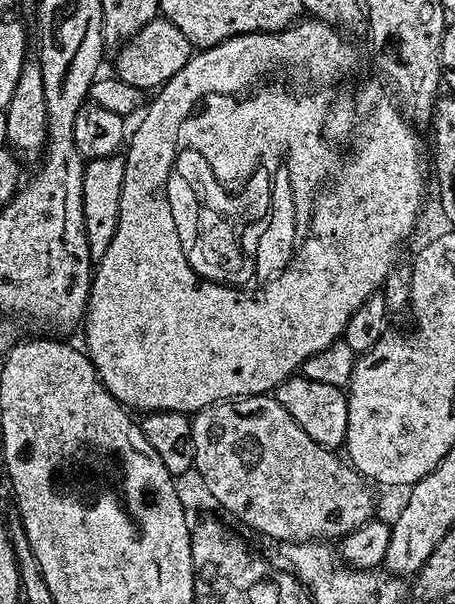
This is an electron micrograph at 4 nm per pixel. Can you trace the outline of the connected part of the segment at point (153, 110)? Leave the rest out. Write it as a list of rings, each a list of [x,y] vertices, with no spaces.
[[[308,17],[292,24],[291,27],[285,27],[282,31],[275,33],[257,33],[254,35],[235,35],[226,41],[222,41],[213,47],[205,47],[197,50],[191,59],[170,77],[155,92],[152,104],[148,107],[148,112],[140,119],[140,124],[136,127],[136,132],[131,132],[130,142],[123,152],[124,161],[124,180],[120,186],[120,216],[116,222],[116,232],[109,241],[106,253],[95,264],[92,277],[92,287],[88,290],[88,310],[84,312],[84,321],[82,332],[84,331],[84,343],[88,360],[96,367],[96,372],[100,380],[104,382],[104,387],[112,394],[113,400],[133,412],[147,413],[150,411],[182,411],[185,413],[195,413],[204,407],[209,407],[211,403],[218,403],[221,400],[239,399],[245,395],[266,395],[275,392],[282,381],[286,381],[292,375],[297,374],[303,368],[304,362],[314,353],[326,349],[326,345],[337,342],[343,336],[346,329],[346,321],[366,301],[370,296],[377,294],[383,288],[386,277],[390,269],[394,266],[392,259],[396,255],[396,247],[404,243],[412,235],[412,226],[416,223],[416,218],[420,215],[420,202],[424,199],[424,187],[426,185],[426,163],[424,161],[424,149],[422,143],[414,131],[415,126],[407,120],[404,113],[400,111],[399,106],[390,100],[390,97],[375,98],[375,113],[380,117],[380,123],[374,125],[374,133],[370,135],[370,141],[364,145],[364,151],[356,155],[347,170],[347,178],[343,178],[338,189],[332,190],[331,194],[319,202],[314,213],[314,237],[306,237],[301,245],[302,253],[299,260],[289,274],[284,275],[284,279],[272,287],[268,287],[265,294],[256,294],[249,289],[241,289],[236,285],[225,285],[222,283],[211,283],[209,279],[203,279],[198,272],[188,264],[188,253],[182,249],[182,241],[178,241],[178,229],[174,225],[174,213],[170,213],[168,204],[167,189],[168,175],[172,171],[172,166],[176,160],[176,135],[177,120],[181,119],[184,112],[191,112],[191,106],[194,101],[198,101],[197,96],[201,92],[217,92],[221,95],[228,95],[232,88],[245,87],[251,88],[255,84],[258,71],[262,71],[266,64],[272,65],[277,61],[275,59],[312,59],[312,67],[318,74],[324,75],[327,71],[332,71],[336,67],[335,51],[340,51],[344,43],[340,40],[341,32],[335,26],[332,26],[313,17]]]

